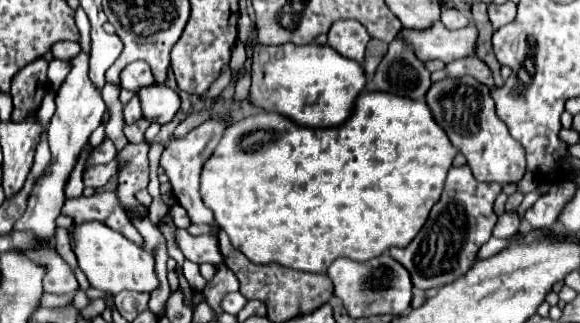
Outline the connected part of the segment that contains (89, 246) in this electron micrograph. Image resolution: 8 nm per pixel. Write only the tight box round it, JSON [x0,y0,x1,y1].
[71,222,157,294]

